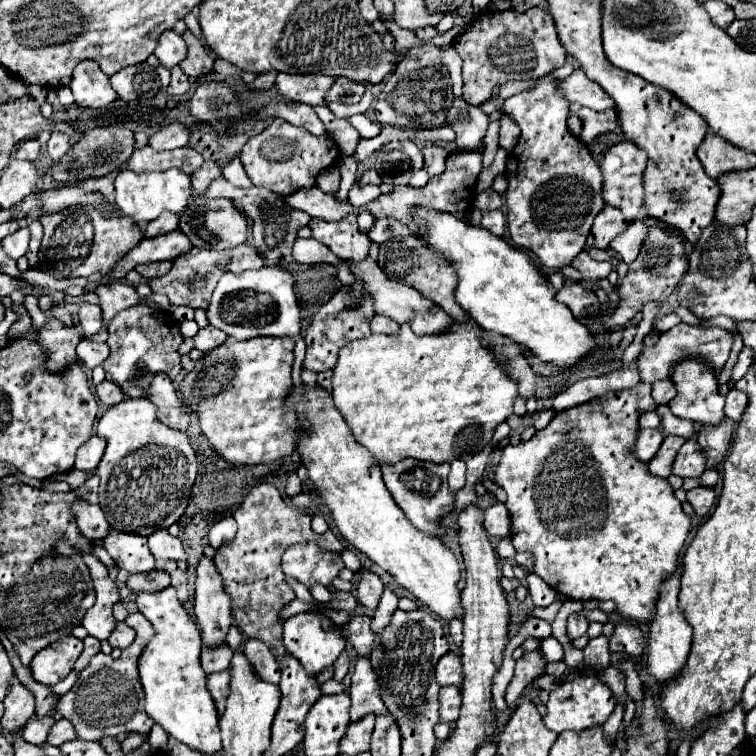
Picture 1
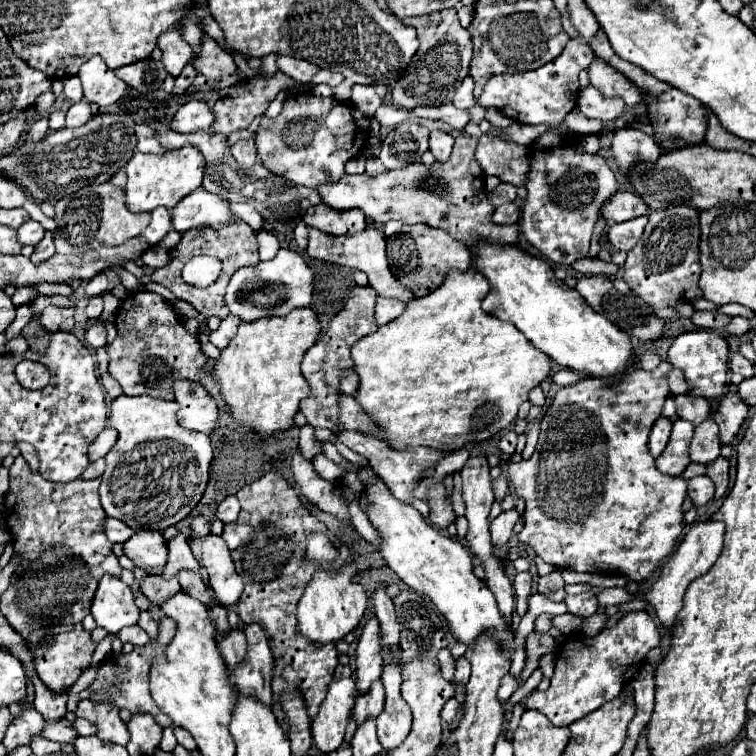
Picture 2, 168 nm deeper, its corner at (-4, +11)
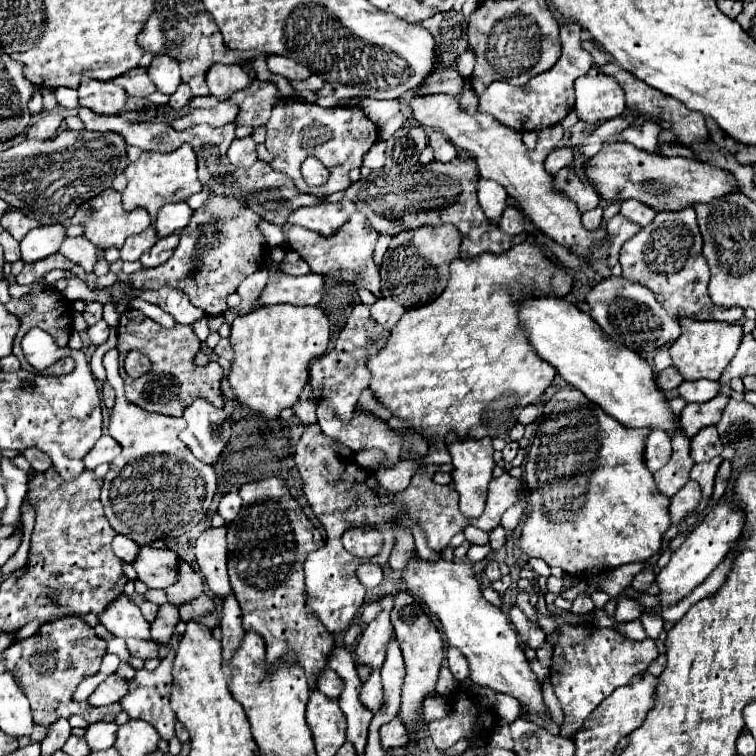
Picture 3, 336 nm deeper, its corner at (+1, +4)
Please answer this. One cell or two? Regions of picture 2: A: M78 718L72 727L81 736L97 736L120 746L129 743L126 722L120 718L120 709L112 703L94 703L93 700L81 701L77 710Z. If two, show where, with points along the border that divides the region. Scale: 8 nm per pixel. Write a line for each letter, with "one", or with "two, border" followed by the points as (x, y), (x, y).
A: two, border (78, 718), (83, 717), (94, 723), (98, 729), (96, 735)

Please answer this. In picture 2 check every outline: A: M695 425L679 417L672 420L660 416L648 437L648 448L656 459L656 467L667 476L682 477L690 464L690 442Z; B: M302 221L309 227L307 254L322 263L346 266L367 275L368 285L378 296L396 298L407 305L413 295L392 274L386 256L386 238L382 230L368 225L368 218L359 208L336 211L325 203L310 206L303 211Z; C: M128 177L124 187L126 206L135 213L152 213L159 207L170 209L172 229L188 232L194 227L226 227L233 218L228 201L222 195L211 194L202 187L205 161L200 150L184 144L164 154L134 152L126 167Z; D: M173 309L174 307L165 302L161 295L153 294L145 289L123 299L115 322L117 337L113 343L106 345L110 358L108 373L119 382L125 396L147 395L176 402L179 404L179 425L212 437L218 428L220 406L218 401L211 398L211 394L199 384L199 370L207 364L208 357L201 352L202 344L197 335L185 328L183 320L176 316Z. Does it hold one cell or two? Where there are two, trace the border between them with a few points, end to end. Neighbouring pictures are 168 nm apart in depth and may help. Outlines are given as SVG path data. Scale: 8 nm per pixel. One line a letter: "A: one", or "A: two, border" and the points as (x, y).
A: two, border (673, 420), (671, 422), (668, 442), (656, 459)
B: two, border (367, 224), (358, 234), (352, 236), (333, 235), (312, 226), (309, 227)
C: two, border (201, 187), (196, 187), (170, 209)
D: two, border (198, 383), (188, 379), (177, 378), (173, 382), (174, 400)

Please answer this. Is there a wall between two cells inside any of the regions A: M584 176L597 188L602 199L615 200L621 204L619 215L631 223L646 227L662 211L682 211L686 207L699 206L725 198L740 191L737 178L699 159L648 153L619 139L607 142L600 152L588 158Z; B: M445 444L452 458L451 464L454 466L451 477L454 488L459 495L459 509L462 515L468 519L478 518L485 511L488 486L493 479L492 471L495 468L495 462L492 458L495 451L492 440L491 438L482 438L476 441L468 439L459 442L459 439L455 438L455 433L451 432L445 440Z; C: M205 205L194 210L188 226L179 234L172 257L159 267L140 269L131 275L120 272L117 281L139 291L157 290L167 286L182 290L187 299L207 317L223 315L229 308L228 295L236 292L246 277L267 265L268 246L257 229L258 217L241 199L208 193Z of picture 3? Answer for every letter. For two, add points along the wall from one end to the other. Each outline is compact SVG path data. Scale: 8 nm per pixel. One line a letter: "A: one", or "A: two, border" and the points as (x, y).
A: two, border (620, 203), (632, 198), (657, 213)
B: one
C: one

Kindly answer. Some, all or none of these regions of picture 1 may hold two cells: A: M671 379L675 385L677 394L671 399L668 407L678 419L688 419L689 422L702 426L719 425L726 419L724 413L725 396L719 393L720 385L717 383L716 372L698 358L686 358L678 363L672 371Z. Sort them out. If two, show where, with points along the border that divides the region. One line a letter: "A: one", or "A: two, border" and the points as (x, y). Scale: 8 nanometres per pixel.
A: one

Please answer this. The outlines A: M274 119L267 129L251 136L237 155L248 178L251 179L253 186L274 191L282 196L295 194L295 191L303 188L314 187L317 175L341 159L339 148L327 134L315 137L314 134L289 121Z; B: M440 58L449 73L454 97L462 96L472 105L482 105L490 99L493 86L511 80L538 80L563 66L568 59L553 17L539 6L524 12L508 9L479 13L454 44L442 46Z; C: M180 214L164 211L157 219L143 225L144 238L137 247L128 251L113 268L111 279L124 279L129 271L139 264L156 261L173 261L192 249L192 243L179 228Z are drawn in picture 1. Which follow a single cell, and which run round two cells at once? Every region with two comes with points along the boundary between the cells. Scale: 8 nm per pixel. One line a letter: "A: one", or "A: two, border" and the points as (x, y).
A: one
B: two, border (454, 44), (454, 49), (461, 60), (462, 95)
C: two, border (177, 228), (154, 237), (144, 237)

